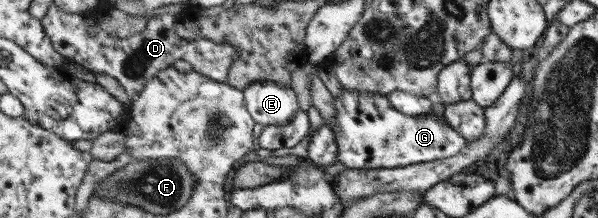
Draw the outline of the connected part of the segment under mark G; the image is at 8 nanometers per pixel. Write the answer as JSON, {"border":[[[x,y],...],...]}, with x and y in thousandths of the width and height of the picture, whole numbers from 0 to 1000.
{"border":[[[572,390],[570,436],[560,450],[564,505],[557,601],[565,656],[565,739],[584,775],[635,775],[681,766],[691,752],[714,748],[729,734],[746,734],[746,725],[763,720],[769,697],[776,697],[789,651],[776,633],[744,546],[744,532],[732,537],[721,514],[712,532],[682,532],[669,514],[656,472],[649,440],[620,422],[592,422],[589,408],[575,404]]]}

